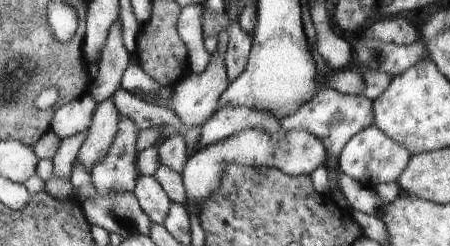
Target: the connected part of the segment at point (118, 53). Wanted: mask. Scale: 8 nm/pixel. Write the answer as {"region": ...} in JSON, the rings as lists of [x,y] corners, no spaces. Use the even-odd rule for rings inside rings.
{"region":[[[121,22],[111,25],[108,36],[103,46],[100,62],[99,75],[91,80],[88,94],[96,101],[108,100],[119,89],[123,72],[129,65],[131,54],[123,45]]]}

